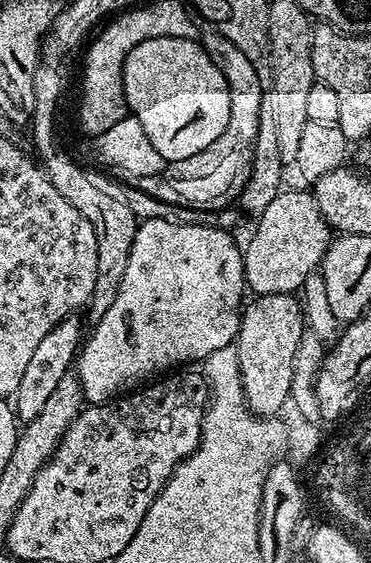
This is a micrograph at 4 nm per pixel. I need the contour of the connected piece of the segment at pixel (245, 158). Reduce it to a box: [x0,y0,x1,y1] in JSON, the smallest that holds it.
[135,79,260,205]

